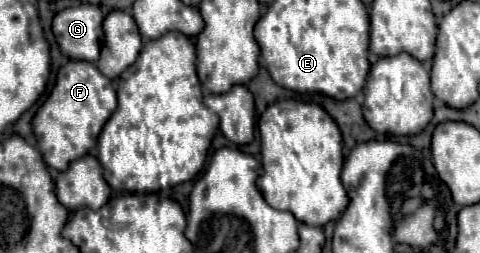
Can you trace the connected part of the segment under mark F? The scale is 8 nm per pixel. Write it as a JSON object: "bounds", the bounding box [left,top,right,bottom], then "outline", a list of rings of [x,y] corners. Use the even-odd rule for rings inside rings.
{"bounds":[32,60,116,172],"outline":[[[70,60],[68,64],[60,66],[50,96],[32,118],[32,130],[38,140],[38,150],[44,162],[50,168],[62,172],[62,168],[66,168],[70,160],[88,154],[88,150],[96,144],[104,122],[114,110],[116,86],[96,68],[96,64],[84,60]]]}

